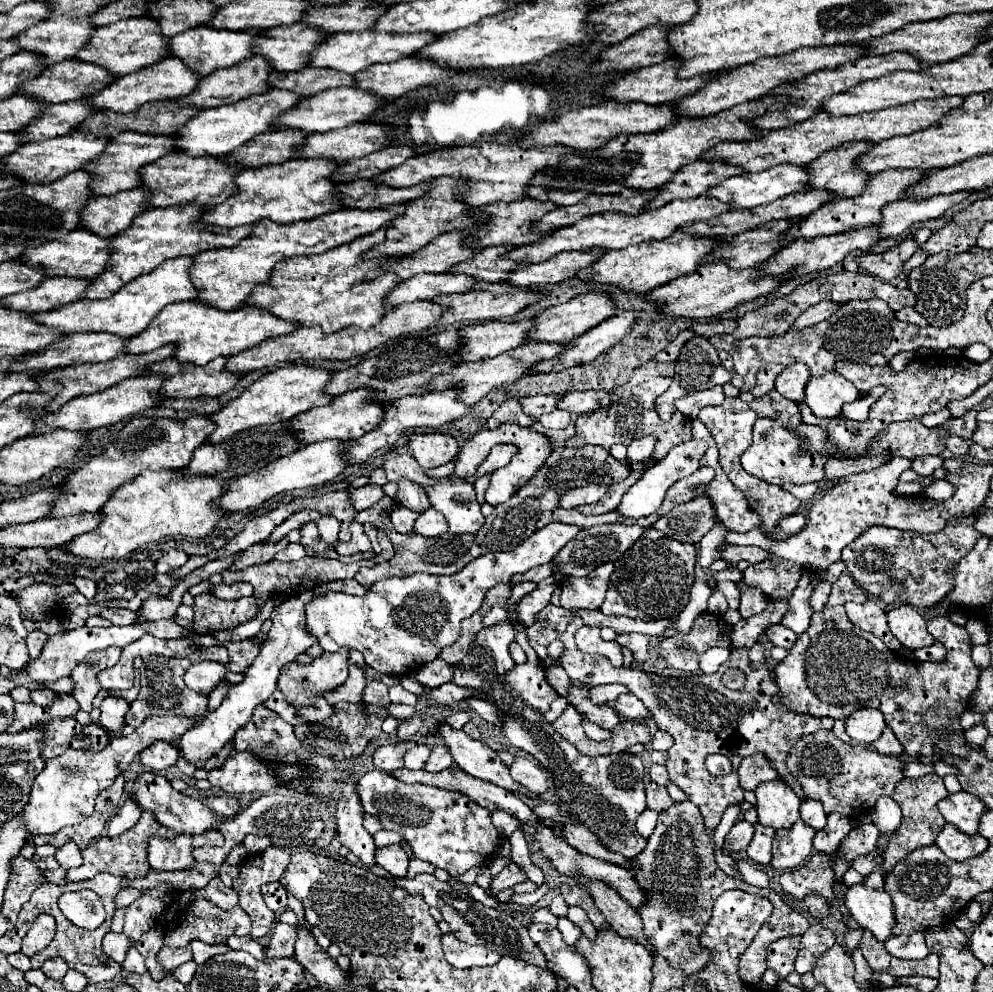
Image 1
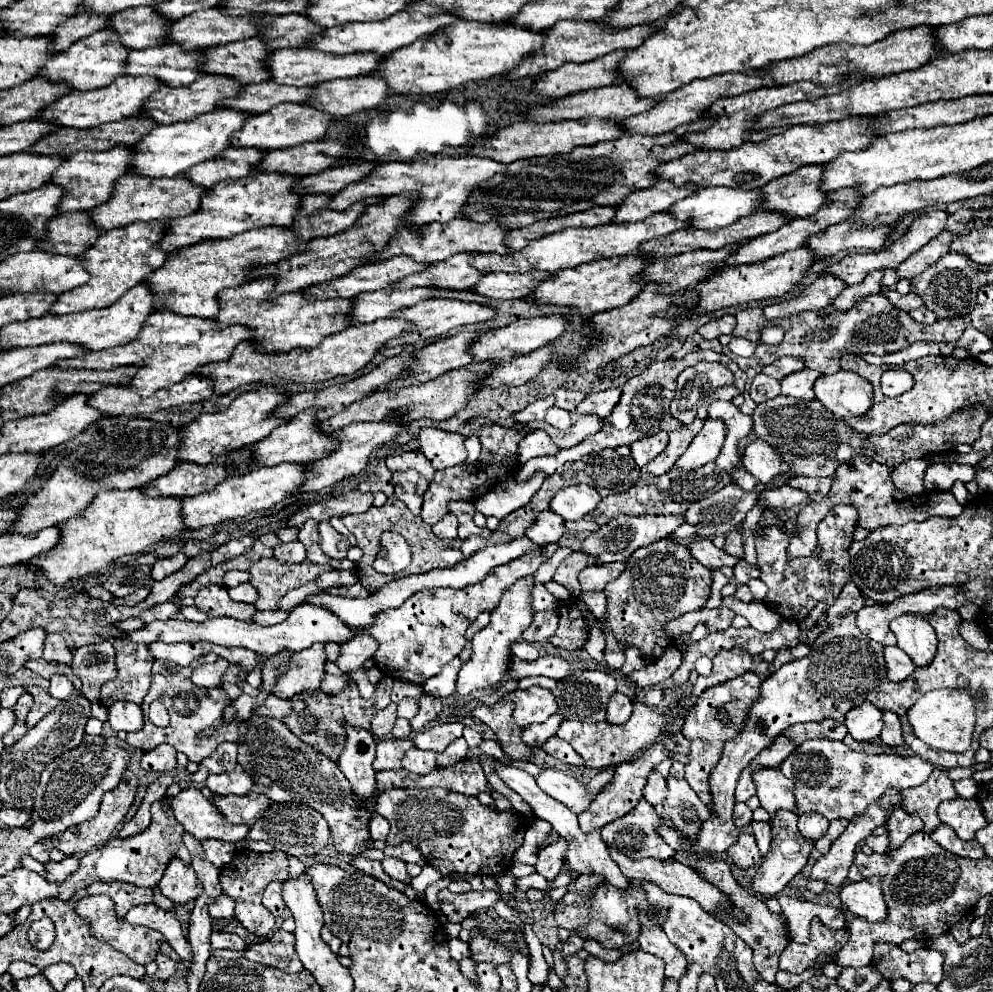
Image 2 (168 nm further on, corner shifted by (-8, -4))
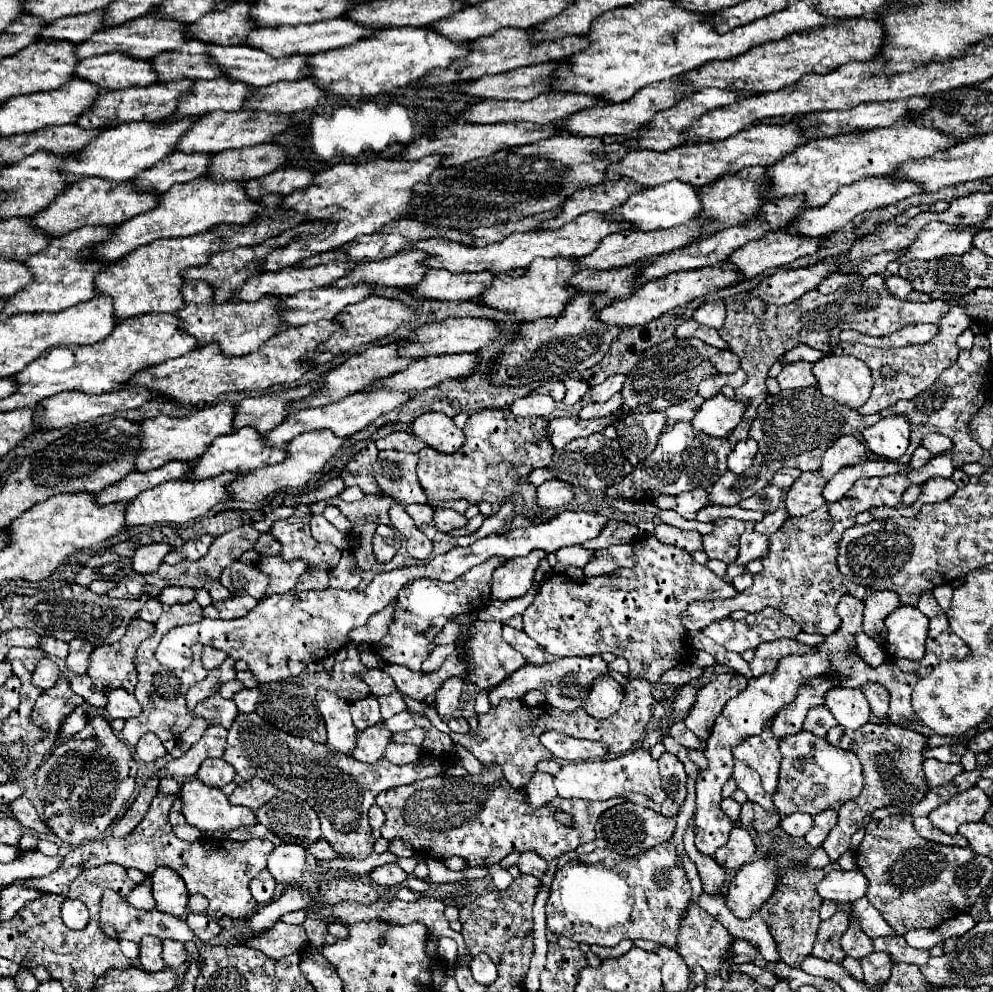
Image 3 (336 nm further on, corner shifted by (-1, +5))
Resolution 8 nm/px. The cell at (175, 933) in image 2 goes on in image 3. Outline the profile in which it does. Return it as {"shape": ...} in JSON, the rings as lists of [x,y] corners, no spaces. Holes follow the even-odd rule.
{"shape":[[[146,877],[142,883],[138,883],[134,887],[134,891],[126,899],[128,899],[130,905],[134,905],[138,909],[146,909],[146,911],[154,909],[154,897],[152,897],[152,881],[150,881],[150,877]]]}

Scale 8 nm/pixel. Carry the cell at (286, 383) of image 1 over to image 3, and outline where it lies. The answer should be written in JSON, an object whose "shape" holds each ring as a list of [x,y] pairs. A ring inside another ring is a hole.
{"shape":[[[218,403],[204,407],[190,417],[182,419],[170,419],[166,415],[152,417],[146,421],[140,421],[142,427],[142,447],[138,449],[138,461],[134,461],[136,471],[150,471],[158,469],[168,461],[192,461],[198,455],[202,455],[208,445],[220,437],[232,433],[232,419],[234,419],[234,405],[232,403]]]}

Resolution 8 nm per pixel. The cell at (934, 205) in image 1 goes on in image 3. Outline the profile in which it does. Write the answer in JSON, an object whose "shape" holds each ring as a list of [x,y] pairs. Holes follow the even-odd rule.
{"shape":[[[784,229],[764,235],[754,243],[746,243],[738,251],[730,253],[728,263],[734,263],[746,279],[752,279],[762,273],[770,273],[776,267],[784,267],[798,257],[812,255],[818,251],[820,239],[790,235]]]}

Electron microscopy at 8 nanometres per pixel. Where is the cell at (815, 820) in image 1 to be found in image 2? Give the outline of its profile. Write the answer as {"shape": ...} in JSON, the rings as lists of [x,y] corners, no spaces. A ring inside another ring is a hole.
{"shape":[[[809,812],[809,814],[801,814],[799,816],[799,832],[807,838],[807,840],[819,840],[821,836],[825,836],[829,820],[825,820],[825,816],[817,814],[817,812]]]}

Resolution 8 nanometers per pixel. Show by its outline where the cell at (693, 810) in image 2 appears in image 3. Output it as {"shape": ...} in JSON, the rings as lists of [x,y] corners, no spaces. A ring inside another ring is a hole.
{"shape":[[[662,753],[662,757],[658,759],[660,765],[660,775],[662,775],[662,783],[666,787],[668,797],[676,799],[680,805],[686,799],[686,771],[682,761],[672,755],[672,753]]]}

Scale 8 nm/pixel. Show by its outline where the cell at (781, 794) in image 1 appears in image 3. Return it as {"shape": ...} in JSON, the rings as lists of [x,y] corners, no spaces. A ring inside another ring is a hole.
{"shape":[[[770,723],[762,729],[760,735],[750,735],[750,739],[744,739],[734,747],[734,757],[748,763],[752,769],[756,769],[762,777],[764,789],[772,795],[778,787],[778,767],[780,767],[780,739],[774,739],[770,735]]]}

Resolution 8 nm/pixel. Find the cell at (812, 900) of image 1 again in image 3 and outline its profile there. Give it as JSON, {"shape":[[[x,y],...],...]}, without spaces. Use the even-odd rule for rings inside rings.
{"shape":[[[818,847],[814,851],[814,855],[808,859],[808,865],[810,867],[816,867],[816,869],[824,869],[828,863],[830,863],[830,857],[828,857],[828,853],[822,847]]]}

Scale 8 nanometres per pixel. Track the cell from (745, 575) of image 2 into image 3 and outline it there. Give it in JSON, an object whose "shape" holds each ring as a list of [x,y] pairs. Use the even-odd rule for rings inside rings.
{"shape":[[[744,533],[740,537],[740,555],[736,559],[738,565],[746,565],[752,559],[762,559],[768,555],[768,537],[762,533]]]}

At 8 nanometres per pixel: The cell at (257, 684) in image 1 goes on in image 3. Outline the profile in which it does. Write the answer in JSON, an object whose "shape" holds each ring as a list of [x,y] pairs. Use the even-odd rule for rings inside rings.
{"shape":[[[230,597],[204,607],[202,615],[210,619],[233,620],[246,616],[256,603],[258,601],[254,597]]]}

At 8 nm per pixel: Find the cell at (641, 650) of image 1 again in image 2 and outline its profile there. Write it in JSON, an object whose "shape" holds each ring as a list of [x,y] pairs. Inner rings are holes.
{"shape":[[[629,646],[627,652],[625,652],[625,656],[627,656],[627,660],[625,660],[623,668],[621,668],[623,674],[629,674],[629,672],[635,672],[635,670],[641,670],[641,668],[645,668],[645,666],[649,664],[649,662],[645,662],[645,658],[641,658],[641,652],[639,652],[635,646]]]}

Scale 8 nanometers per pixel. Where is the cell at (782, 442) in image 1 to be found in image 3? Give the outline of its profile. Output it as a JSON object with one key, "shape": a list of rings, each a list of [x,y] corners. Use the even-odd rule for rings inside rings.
{"shape":[[[742,439],[736,443],[734,451],[728,455],[728,469],[736,475],[740,475],[742,471],[746,471],[752,465],[752,459],[758,451],[758,445],[754,439]]]}

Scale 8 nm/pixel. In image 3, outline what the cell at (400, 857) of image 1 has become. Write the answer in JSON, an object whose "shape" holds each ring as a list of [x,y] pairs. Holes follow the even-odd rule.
{"shape":[[[390,863],[390,865],[376,867],[376,869],[370,873],[370,879],[372,879],[376,885],[382,885],[382,887],[396,887],[396,885],[404,883],[404,881],[408,879],[408,875],[406,875],[404,869],[400,869],[396,863]]]}

